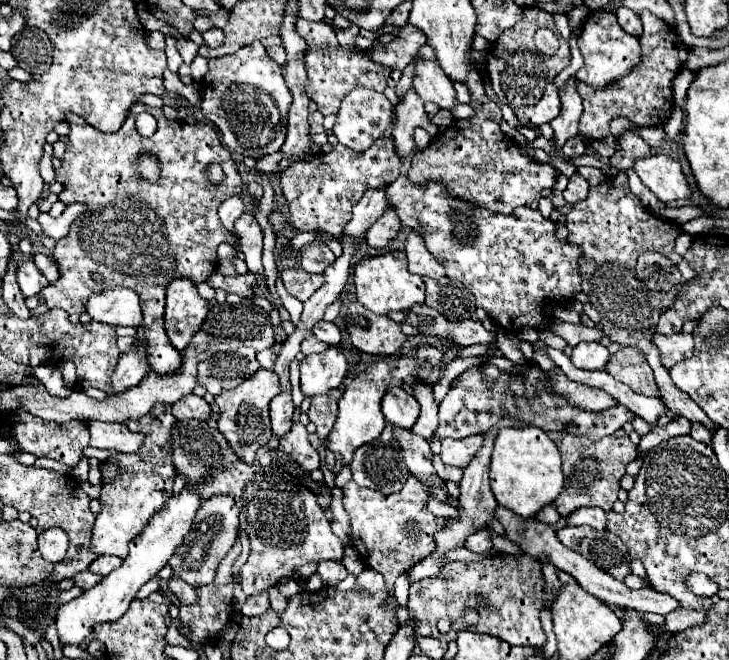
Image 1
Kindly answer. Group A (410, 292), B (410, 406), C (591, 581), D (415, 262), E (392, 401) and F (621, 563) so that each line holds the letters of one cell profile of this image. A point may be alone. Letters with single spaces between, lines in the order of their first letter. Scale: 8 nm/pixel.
A
B E
C
D
F

